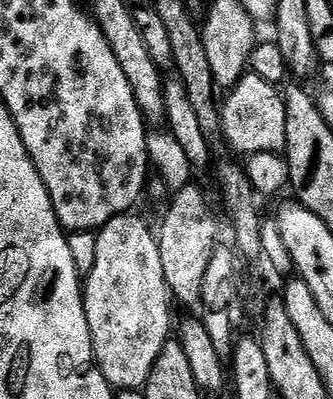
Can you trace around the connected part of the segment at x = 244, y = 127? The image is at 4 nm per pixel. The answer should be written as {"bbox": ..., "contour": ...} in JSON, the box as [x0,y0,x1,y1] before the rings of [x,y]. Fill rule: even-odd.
{"bbox":[222,72,286,155],"contour":[[[254,72],[246,73],[232,92],[226,106],[222,107],[224,136],[228,145],[244,155],[278,153],[286,145],[286,104],[278,87]]]}

